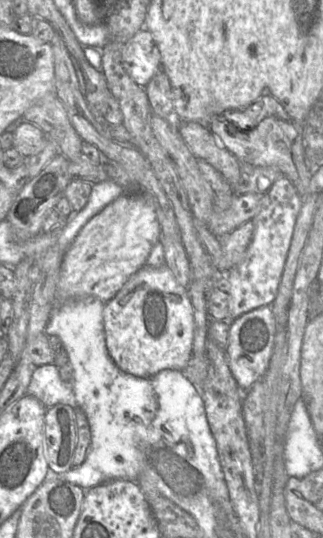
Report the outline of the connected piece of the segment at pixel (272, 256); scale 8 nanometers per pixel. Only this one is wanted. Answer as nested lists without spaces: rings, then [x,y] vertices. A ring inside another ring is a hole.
[[[283,176],[261,195],[259,212],[253,217],[254,232],[244,259],[225,275],[220,285],[229,295],[231,320],[262,306],[271,306],[276,298],[295,224],[302,201],[293,183]]]

